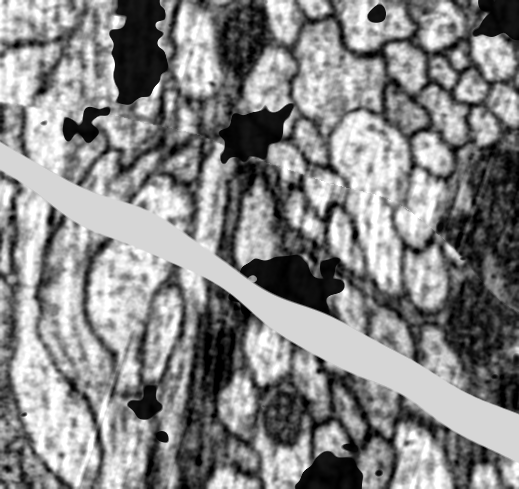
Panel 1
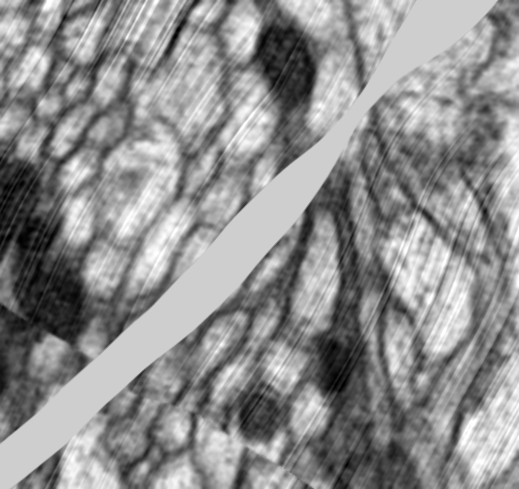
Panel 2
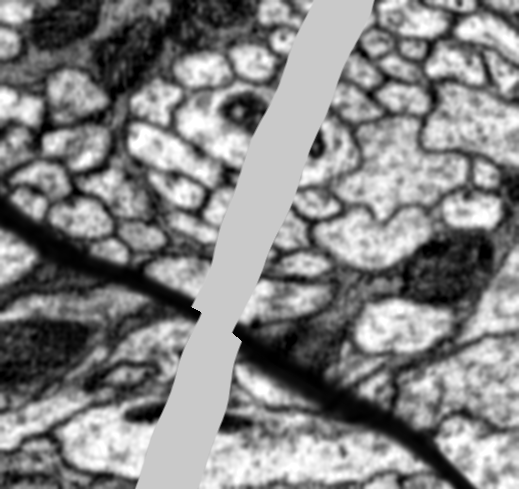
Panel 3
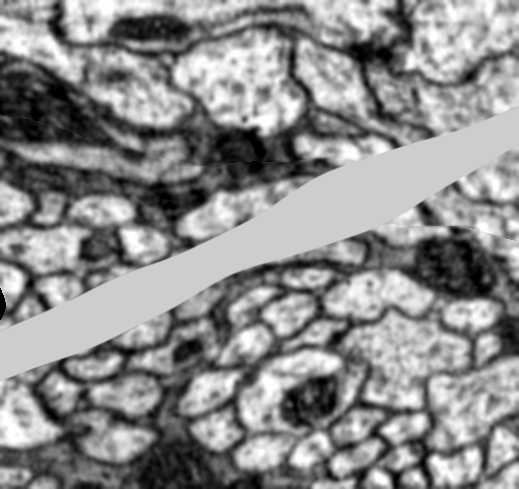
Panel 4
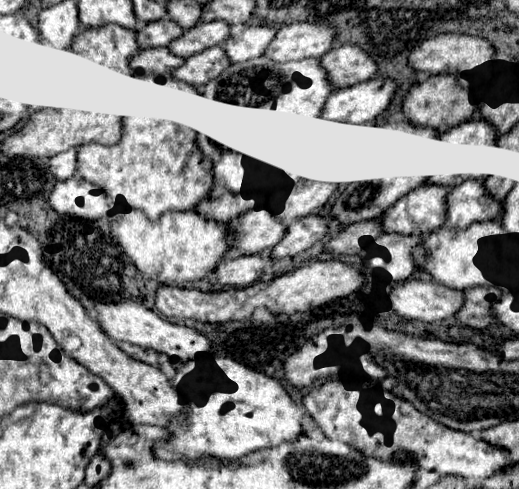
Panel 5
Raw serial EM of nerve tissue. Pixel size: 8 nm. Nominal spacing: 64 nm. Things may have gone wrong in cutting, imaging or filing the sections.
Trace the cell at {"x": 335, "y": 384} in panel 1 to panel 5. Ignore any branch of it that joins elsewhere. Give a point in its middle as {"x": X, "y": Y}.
{"x": 475, "y": 138}

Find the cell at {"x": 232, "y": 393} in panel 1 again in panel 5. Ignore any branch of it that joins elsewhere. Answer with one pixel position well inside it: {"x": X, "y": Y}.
{"x": 415, "y": 300}

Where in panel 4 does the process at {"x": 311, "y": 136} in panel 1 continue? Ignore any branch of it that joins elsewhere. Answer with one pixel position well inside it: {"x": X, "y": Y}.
{"x": 322, "y": 331}

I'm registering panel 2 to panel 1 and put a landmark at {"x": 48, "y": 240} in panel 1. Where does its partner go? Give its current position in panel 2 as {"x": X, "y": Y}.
{"x": 505, "y": 246}

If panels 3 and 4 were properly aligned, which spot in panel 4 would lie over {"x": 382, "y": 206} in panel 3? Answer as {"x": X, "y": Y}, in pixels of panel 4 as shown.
{"x": 399, "y": 320}

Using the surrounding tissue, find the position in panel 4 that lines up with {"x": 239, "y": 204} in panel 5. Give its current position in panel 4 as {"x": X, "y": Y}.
{"x": 296, "y": 337}

